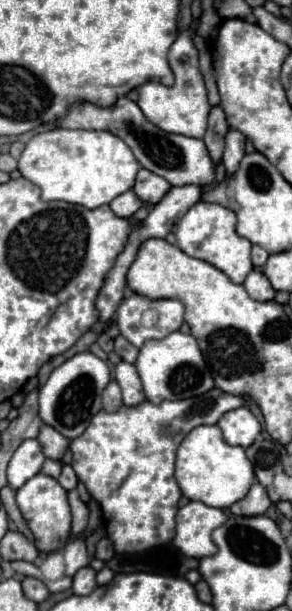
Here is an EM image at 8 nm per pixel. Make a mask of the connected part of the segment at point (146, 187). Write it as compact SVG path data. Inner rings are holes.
M141 168L141 170L137 172L137 180L135 180L133 192L135 192L143 202L157 204L157 202L167 194L169 188L171 188L171 184L169 184L165 178L157 176L157 174L153 174L153 172L145 170L145 168Z

